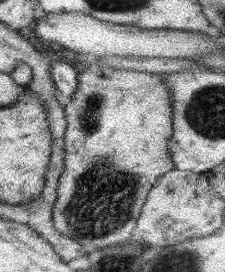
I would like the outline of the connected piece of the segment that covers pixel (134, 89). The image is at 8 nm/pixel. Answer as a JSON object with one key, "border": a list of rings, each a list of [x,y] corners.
{"border":[[[85,65],[82,72],[78,74],[78,86],[74,91],[73,97],[68,103],[64,103],[64,118],[66,128],[63,136],[63,171],[58,177],[56,187],[56,198],[52,209],[53,228],[65,238],[71,239],[81,245],[85,251],[91,249],[101,249],[115,243],[121,243],[125,239],[132,239],[131,229],[136,227],[136,219],[139,217],[141,206],[146,200],[147,192],[153,187],[156,179],[164,173],[174,168],[172,159],[167,151],[167,140],[171,135],[170,120],[170,97],[165,84],[162,82],[162,74],[145,73],[144,71],[131,71],[125,69],[113,69],[112,67],[103,67],[102,65]]]}

